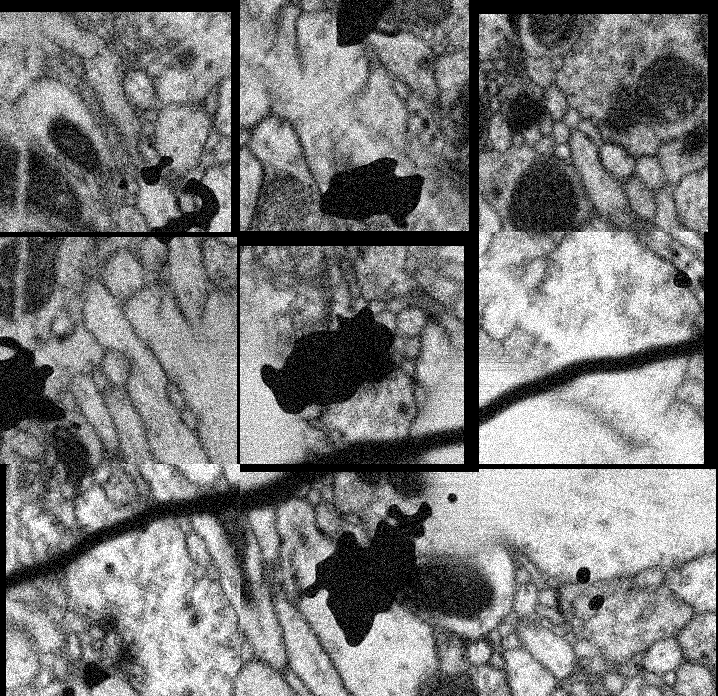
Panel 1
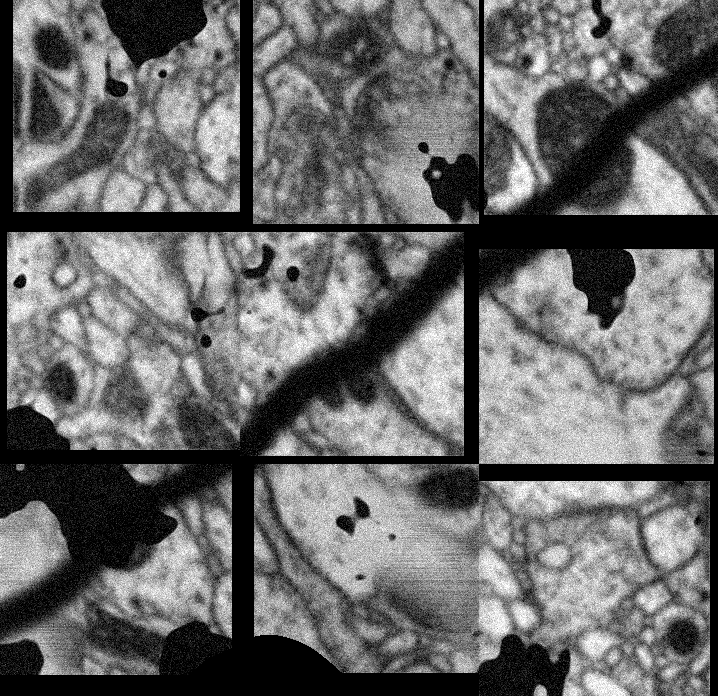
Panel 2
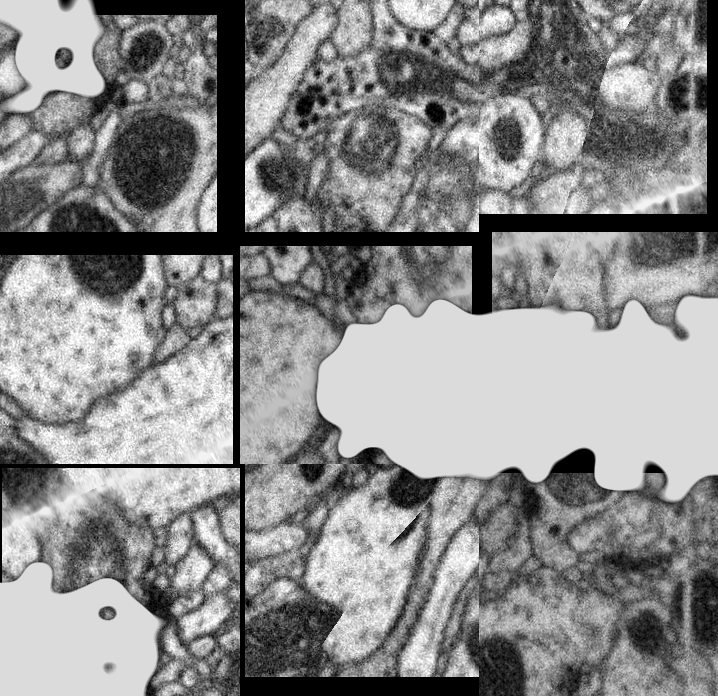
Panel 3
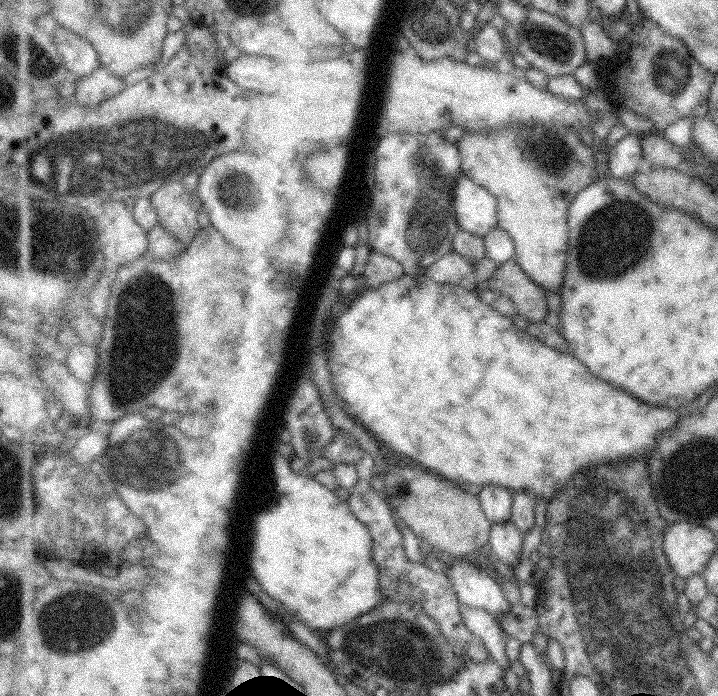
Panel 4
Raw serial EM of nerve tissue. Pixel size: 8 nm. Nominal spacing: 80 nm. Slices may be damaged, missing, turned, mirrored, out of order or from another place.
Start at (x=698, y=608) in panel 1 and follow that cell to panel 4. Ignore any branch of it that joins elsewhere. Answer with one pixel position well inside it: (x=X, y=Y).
(x=690, y=546)

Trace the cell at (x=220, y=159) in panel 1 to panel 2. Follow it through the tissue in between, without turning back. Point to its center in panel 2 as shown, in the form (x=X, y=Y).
(x=257, y=62)

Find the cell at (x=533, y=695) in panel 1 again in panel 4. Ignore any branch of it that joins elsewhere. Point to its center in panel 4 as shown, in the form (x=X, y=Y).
(x=476, y=587)

